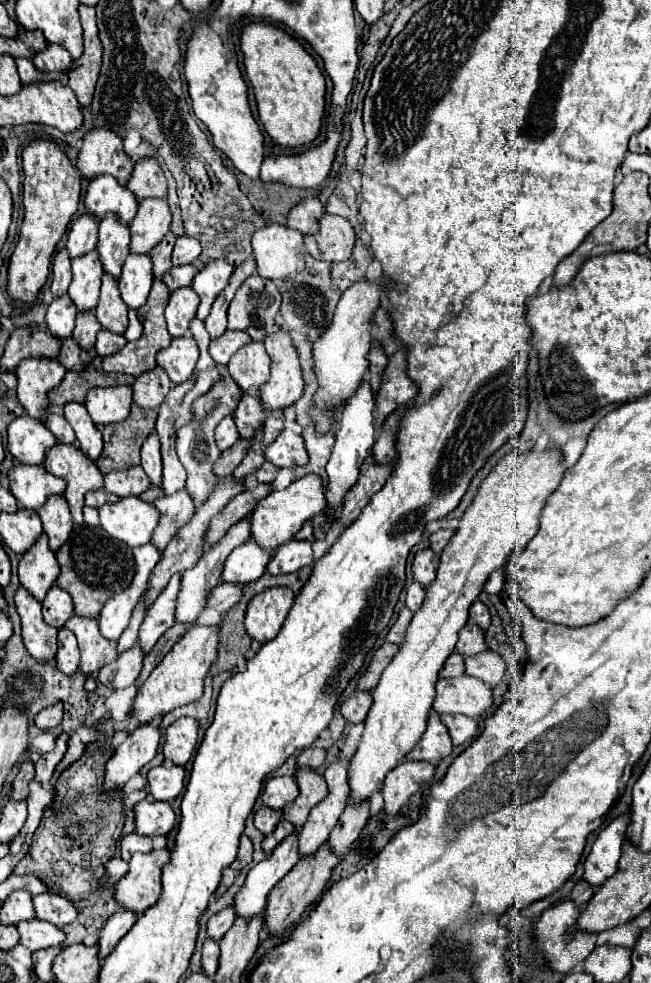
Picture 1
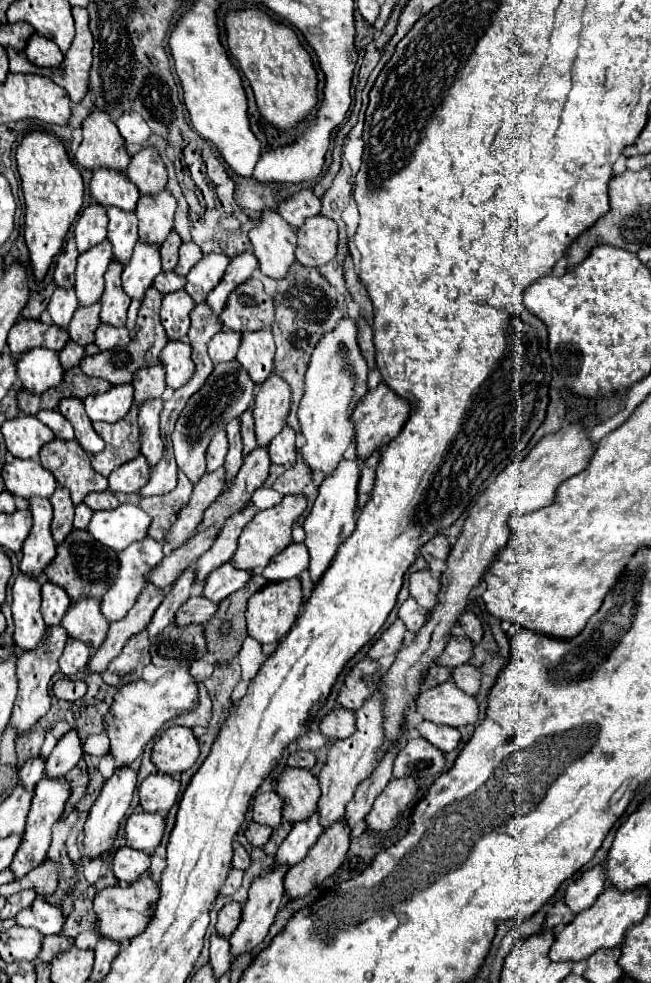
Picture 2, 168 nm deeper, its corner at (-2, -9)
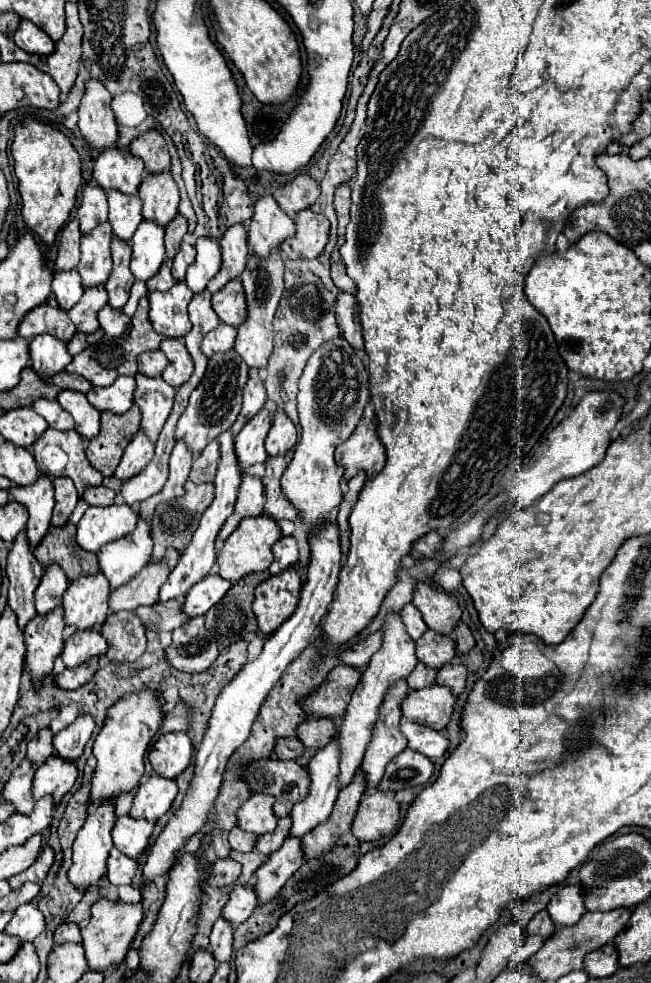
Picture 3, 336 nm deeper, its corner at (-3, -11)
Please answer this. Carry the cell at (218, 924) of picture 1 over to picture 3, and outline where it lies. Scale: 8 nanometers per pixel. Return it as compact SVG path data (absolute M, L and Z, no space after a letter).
M234 887L230 893L228 903L222 909L222 919L232 923L232 927L242 925L252 911L258 907L258 897L252 889L248 887Z

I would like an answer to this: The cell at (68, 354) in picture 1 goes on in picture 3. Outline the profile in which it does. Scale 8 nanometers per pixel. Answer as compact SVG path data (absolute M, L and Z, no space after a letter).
M76 333L76 335L70 339L70 343L68 343L68 351L70 351L72 355L82 353L86 347L88 347L88 341L86 341L86 335L82 335L82 333Z

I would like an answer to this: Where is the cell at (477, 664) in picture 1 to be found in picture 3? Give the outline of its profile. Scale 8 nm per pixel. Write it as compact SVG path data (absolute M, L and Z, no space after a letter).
M452 661L450 665L444 665L438 671L438 681L436 683L438 685L448 685L454 695L460 695L466 687L466 677L468 677L466 667L460 661Z

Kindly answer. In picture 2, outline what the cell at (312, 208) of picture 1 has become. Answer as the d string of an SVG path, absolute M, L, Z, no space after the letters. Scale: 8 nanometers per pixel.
M303 189L303 191L291 195L289 199L281 201L277 207L279 215L295 229L301 227L307 217L317 215L319 209L321 209L321 201L313 195L311 189Z

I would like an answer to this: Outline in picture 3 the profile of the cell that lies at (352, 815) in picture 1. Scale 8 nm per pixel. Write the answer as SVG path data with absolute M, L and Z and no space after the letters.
M398 681L386 699L386 705L382 705L382 721L378 721L374 729L374 741L370 743L370 749L366 749L366 757L360 765L368 789L378 789L386 765L408 747L408 741L400 731L402 699L408 695L408 691L410 687L404 681Z

